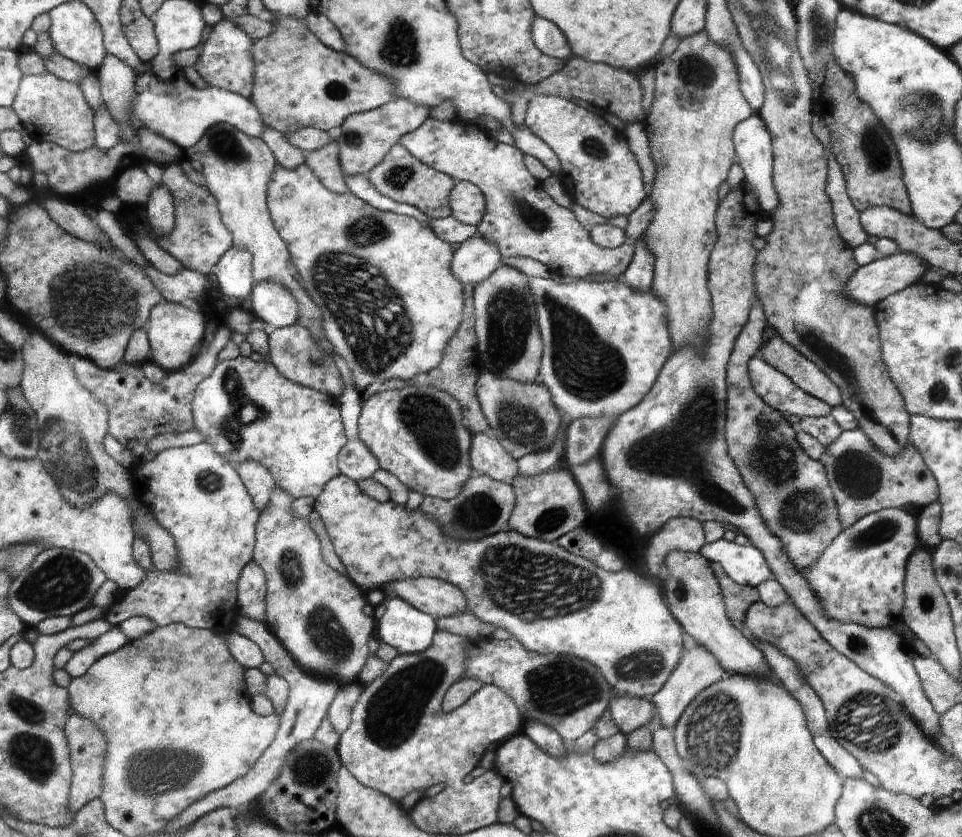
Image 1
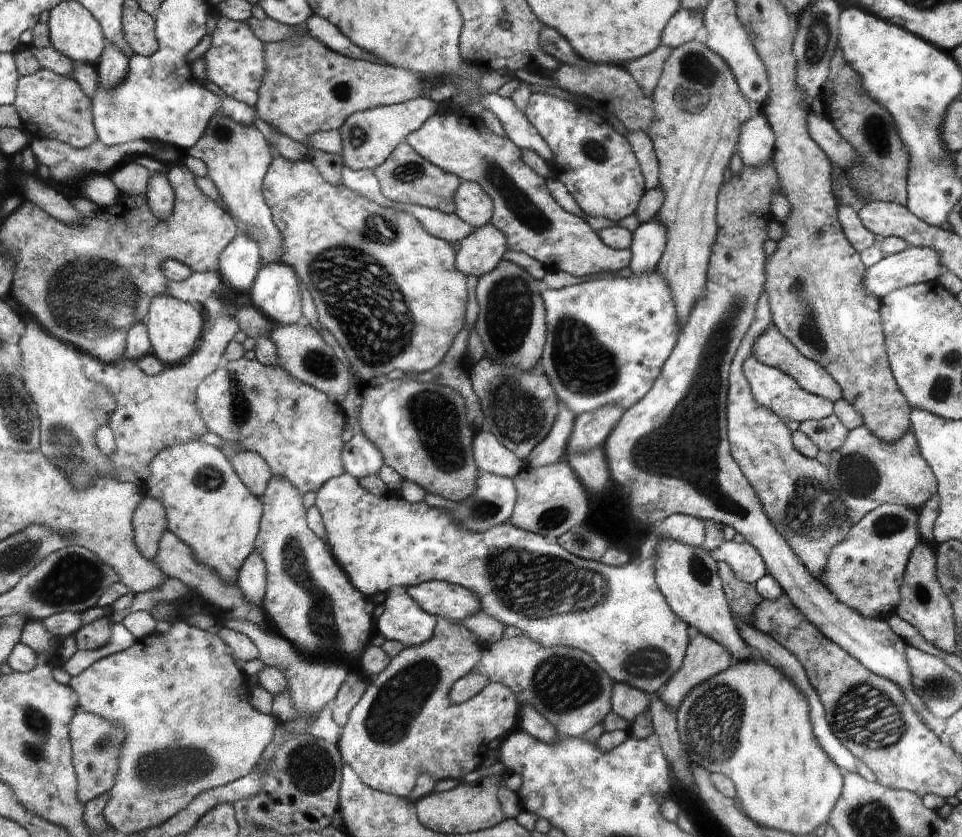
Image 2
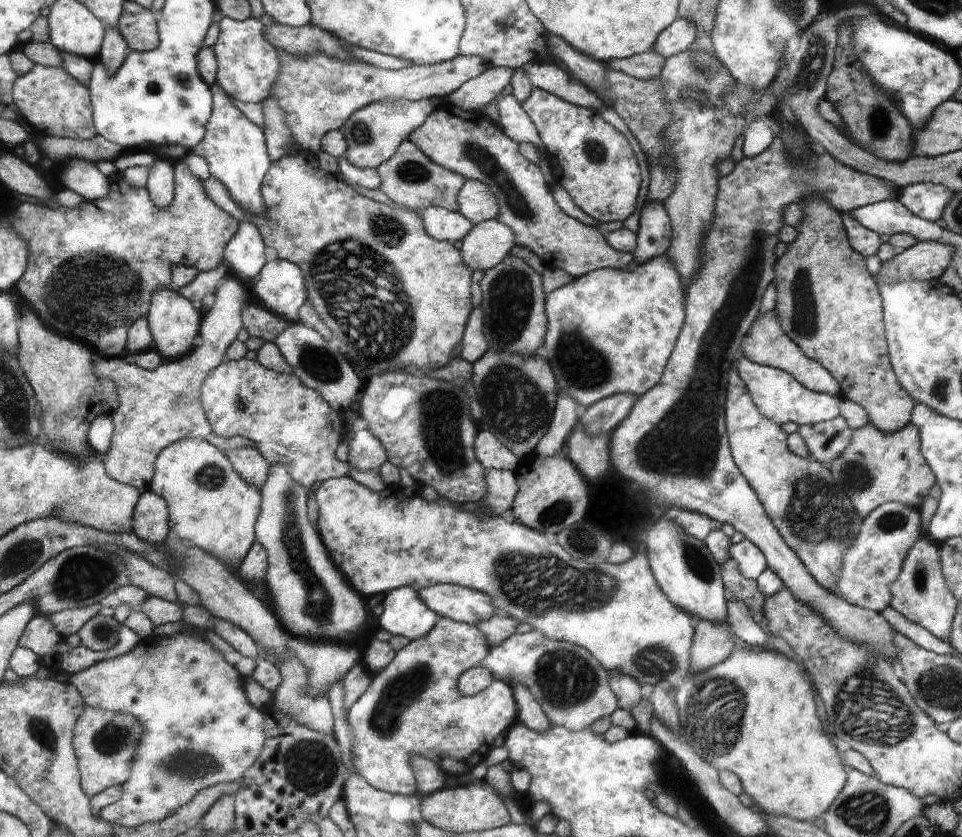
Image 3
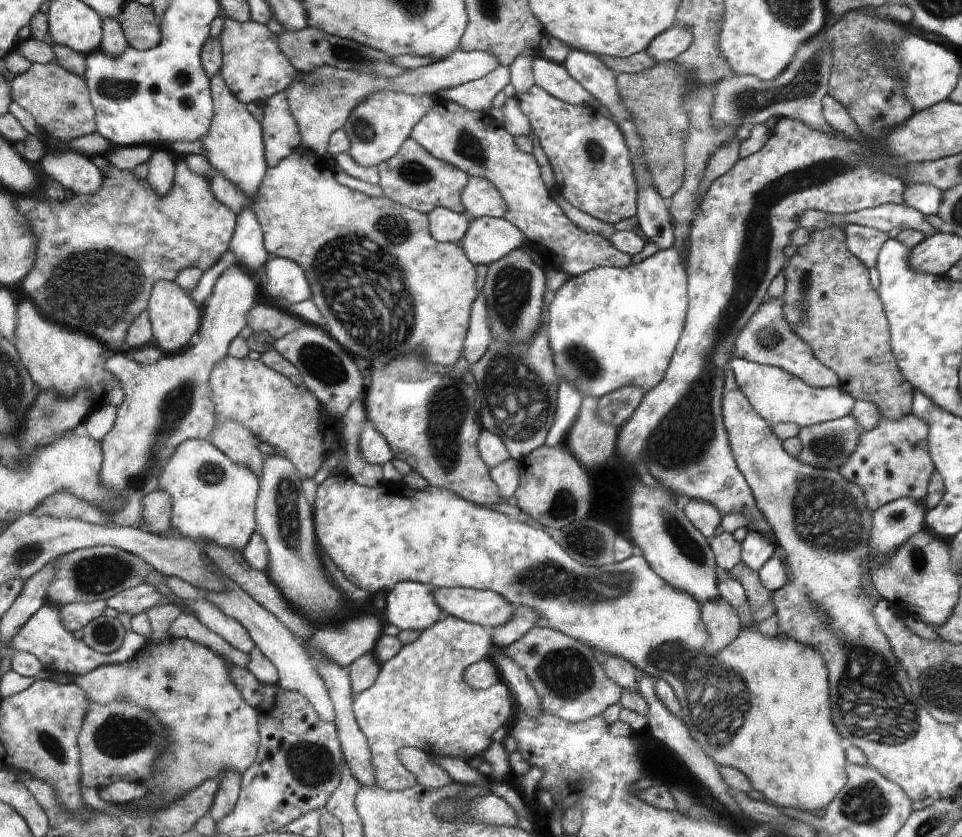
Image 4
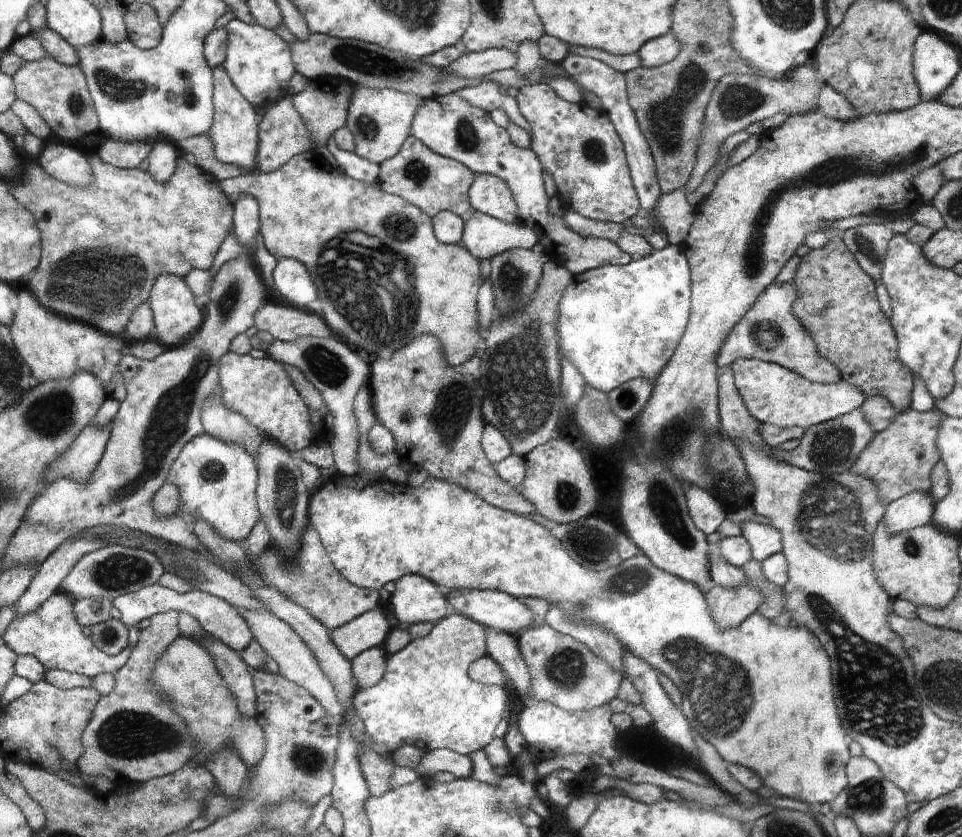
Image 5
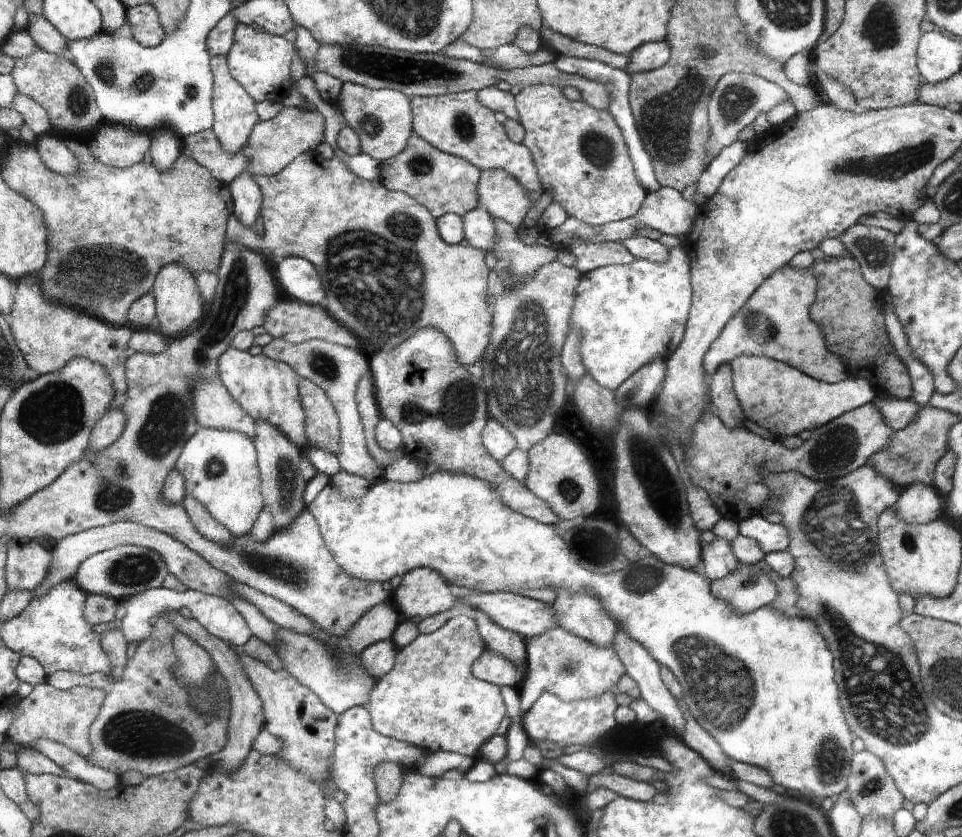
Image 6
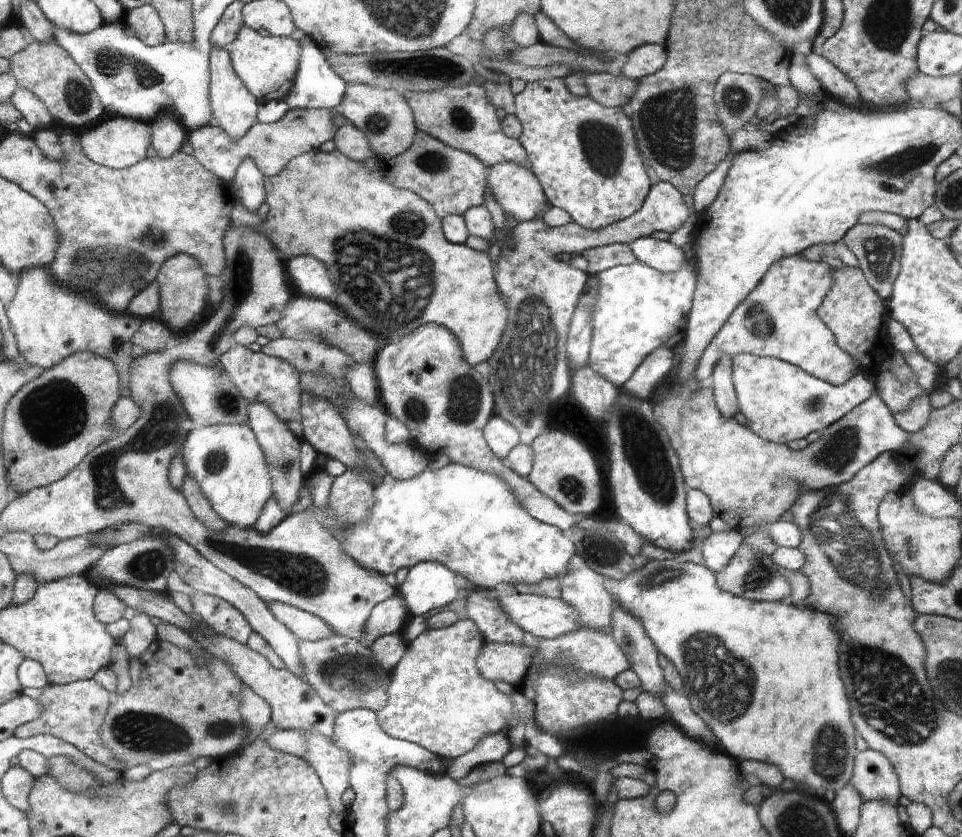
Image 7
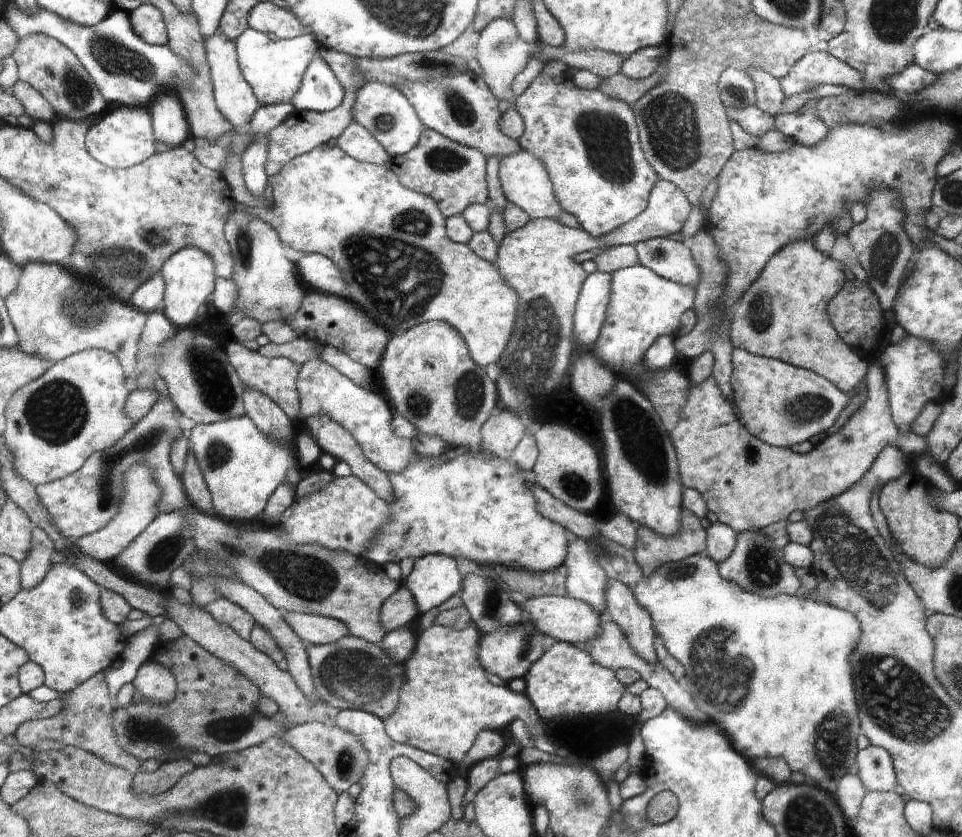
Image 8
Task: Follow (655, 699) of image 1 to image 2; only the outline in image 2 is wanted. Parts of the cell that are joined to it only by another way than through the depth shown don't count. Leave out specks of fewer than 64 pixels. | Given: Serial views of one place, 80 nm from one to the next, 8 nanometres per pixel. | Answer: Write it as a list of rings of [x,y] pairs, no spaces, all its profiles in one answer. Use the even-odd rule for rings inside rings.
[[[694,630],[687,658],[660,689],[660,698],[669,709],[678,710],[683,698],[696,686],[733,664],[731,652],[713,638]]]

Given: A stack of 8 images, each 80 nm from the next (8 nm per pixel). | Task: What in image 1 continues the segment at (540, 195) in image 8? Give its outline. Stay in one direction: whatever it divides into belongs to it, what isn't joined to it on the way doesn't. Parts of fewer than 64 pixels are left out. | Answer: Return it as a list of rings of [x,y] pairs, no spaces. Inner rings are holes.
[[[456,181],[449,204],[456,220],[478,228],[487,212],[486,196],[478,185],[468,181]]]

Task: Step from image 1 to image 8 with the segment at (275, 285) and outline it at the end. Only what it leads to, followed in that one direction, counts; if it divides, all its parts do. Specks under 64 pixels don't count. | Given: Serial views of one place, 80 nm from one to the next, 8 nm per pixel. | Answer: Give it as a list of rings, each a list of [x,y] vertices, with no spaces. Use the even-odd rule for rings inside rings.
[[[310,253],[295,263],[299,268],[301,279],[305,280],[305,284],[307,282],[310,290],[339,297],[347,294],[346,281],[326,256]]]

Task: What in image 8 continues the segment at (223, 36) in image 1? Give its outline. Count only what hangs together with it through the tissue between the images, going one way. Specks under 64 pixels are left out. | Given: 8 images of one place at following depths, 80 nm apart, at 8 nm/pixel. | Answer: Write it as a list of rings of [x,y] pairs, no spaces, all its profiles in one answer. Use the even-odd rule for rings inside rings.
[[[251,26],[235,38],[235,43],[238,65],[244,79],[259,99],[260,106],[290,104],[302,84],[308,65],[320,48],[317,38],[312,33],[274,42],[266,34],[254,30]]]

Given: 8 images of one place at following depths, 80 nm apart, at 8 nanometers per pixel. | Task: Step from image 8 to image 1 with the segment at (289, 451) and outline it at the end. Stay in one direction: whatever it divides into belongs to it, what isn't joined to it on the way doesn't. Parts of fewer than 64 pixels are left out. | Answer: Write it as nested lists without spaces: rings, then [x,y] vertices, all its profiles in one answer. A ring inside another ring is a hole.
[[[204,441],[190,446],[170,447],[159,452],[154,460],[140,460],[132,464],[129,471],[136,500],[147,506],[157,523],[175,538],[179,550],[179,570],[168,572],[152,569],[138,587],[125,592],[122,600],[116,600],[104,611],[103,618],[112,627],[87,647],[73,654],[65,666],[72,679],[86,674],[104,655],[117,652],[130,642],[118,625],[133,616],[147,616],[158,627],[182,623],[189,627],[212,629],[215,633],[226,636],[235,624],[239,576],[244,566],[254,560],[260,508],[254,504],[250,493],[246,492],[246,486],[243,480],[240,480],[241,476],[236,474],[230,462],[220,452],[216,452],[216,448],[211,444]]]

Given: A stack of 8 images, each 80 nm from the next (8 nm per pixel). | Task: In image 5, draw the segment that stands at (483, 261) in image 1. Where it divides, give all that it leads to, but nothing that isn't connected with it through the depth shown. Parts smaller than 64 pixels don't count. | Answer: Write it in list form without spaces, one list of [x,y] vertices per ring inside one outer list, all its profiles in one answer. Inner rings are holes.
[[[474,210],[463,228],[464,246],[478,257],[492,260],[509,248],[532,248],[539,238],[537,232],[526,225],[508,224],[496,217]]]

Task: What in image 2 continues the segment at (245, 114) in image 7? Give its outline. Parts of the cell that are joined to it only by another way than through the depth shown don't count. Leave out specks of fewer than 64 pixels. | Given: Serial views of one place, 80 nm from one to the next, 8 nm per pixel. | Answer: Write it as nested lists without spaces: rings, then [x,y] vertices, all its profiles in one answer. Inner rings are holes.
[[[218,111],[207,122],[202,138],[185,150],[184,155],[202,159],[206,163],[207,176],[217,186],[228,212],[240,226],[240,231],[258,241],[262,266],[281,261],[283,235],[277,229],[271,207],[263,196],[264,180],[275,154],[258,127],[236,122],[226,113]]]

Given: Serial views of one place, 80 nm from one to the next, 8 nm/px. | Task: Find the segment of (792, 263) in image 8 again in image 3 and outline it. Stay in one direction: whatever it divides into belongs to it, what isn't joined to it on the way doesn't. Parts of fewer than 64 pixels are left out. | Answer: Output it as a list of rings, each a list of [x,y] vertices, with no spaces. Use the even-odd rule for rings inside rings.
[[[775,310],[761,313],[752,324],[742,344],[743,357],[755,361],[759,365],[780,369],[792,374],[800,384],[812,389],[814,392],[840,395],[842,386],[839,381],[828,372],[827,368],[817,360],[812,360],[803,349],[797,345],[785,332]]]

